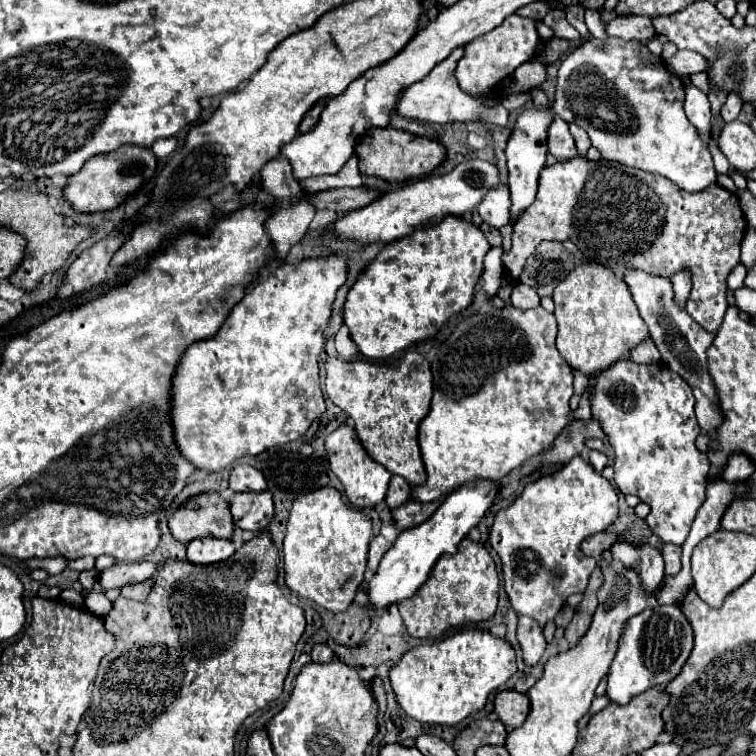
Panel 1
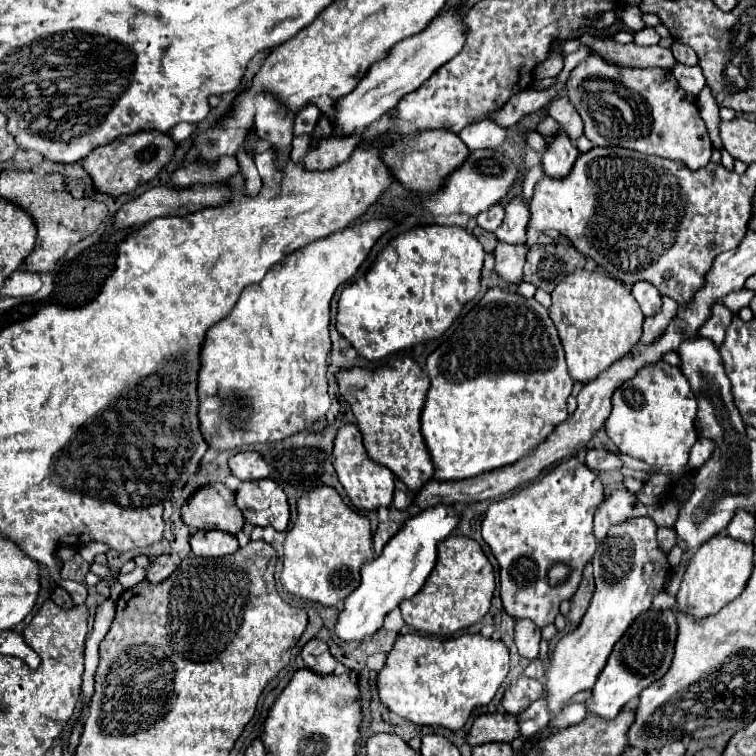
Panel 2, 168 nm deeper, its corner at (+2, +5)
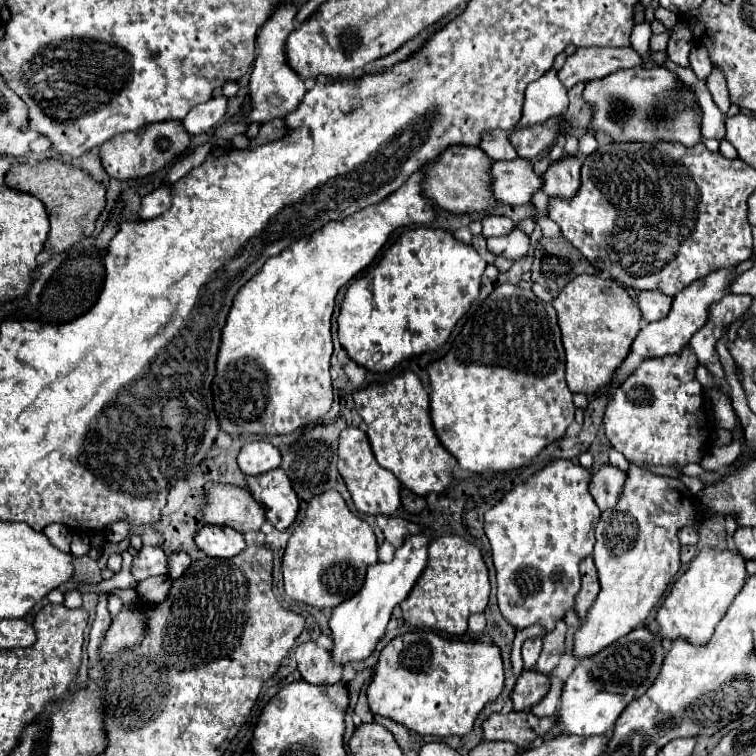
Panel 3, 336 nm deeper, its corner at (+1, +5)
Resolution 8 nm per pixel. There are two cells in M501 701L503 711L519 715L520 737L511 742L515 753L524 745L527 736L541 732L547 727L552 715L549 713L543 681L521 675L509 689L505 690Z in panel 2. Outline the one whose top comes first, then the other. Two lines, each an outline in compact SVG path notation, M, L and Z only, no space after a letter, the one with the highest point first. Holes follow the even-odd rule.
M521 675L509 689L505 690L501 701L503 711L519 715L520 711L532 705L532 702L539 700L545 695L543 681Z
M543 695L539 700L532 702L532 705L520 711L518 717L518 727L520 728L520 737L511 742L515 753L519 752L524 745L527 736L532 736L536 732L541 732L547 727L552 715L549 713L546 696Z

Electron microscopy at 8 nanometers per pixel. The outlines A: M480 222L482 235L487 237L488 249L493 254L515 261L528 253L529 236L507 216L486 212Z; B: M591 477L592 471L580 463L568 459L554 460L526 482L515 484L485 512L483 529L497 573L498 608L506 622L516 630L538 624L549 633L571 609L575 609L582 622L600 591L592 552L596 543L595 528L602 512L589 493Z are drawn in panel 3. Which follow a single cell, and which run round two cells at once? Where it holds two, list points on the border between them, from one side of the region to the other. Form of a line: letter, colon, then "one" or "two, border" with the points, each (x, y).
A: two, border (515, 226), (506, 234), (491, 236), (488, 239)
B: two, border (591, 555), (587, 555), (579, 563), (580, 581), (579, 589), (574, 597), (574, 608)

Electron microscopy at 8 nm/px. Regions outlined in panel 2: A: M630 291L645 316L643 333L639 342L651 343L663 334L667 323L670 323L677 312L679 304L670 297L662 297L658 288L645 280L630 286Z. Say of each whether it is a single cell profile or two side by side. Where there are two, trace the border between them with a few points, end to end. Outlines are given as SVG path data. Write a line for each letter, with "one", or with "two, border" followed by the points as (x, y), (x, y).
A: two, border (662, 297), (661, 307), (658, 311), (645, 317)

